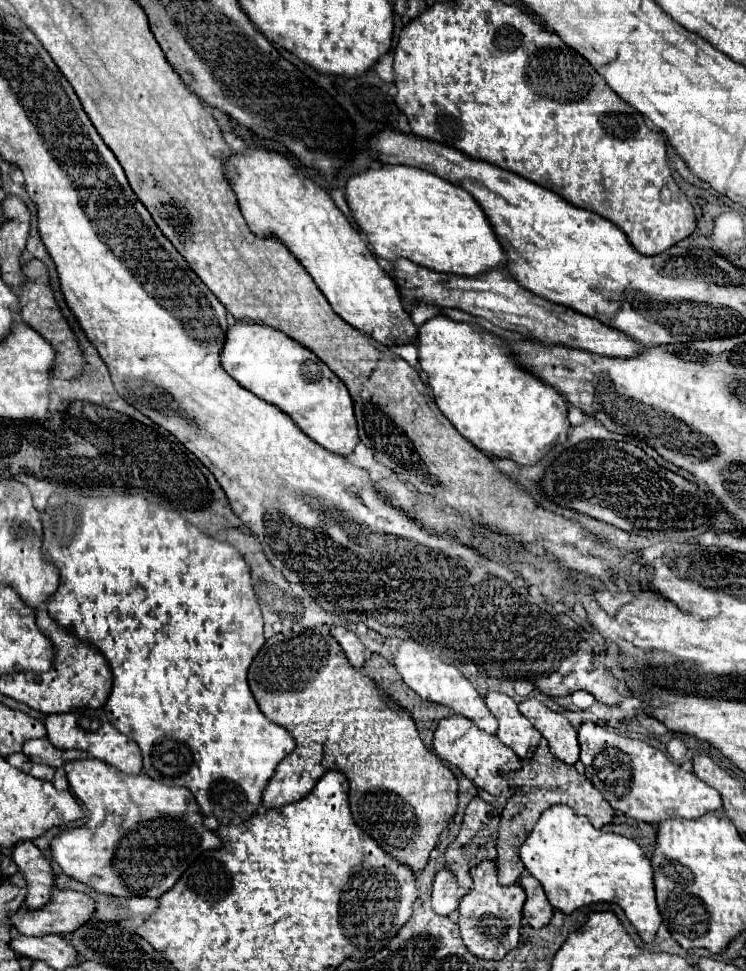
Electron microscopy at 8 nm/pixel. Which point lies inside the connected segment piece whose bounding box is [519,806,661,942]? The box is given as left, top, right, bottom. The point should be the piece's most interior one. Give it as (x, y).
(577, 864)

